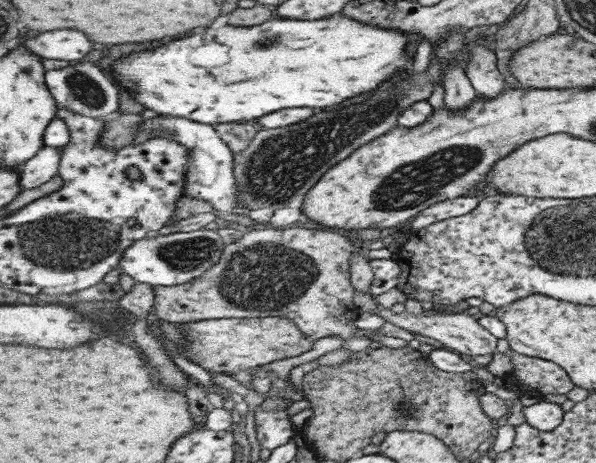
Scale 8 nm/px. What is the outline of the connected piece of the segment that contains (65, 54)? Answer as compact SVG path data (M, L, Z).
M60 29L60 31L40 33L38 37L28 39L24 45L26 49L30 49L30 53L36 53L43 59L58 59L76 63L92 51L94 43L82 31Z

